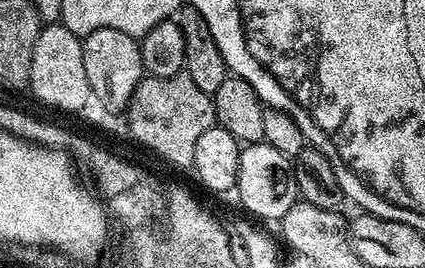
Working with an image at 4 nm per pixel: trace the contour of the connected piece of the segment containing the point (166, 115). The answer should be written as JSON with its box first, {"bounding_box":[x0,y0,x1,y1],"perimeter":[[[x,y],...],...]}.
{"bounding_box":[131,73,217,168],"perimeter":[[[181,73],[174,77],[148,75],[141,79],[131,98],[134,100],[133,131],[149,144],[146,151],[176,167],[191,168],[198,137],[202,137],[206,129],[217,126],[212,96],[202,93],[188,75]]]}

